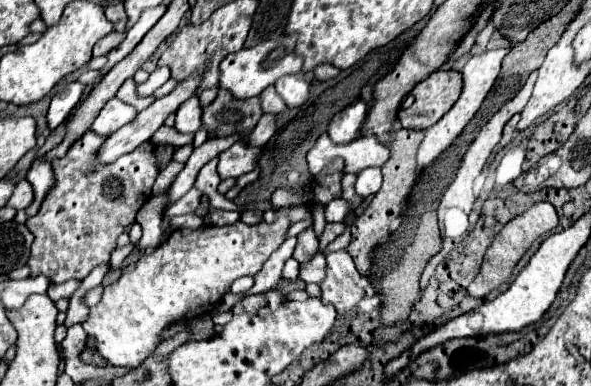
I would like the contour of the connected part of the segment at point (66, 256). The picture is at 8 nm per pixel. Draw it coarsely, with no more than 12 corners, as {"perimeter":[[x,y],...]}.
{"perimeter":[[150,141],[26,221],[30,277],[108,263],[158,175]]}

